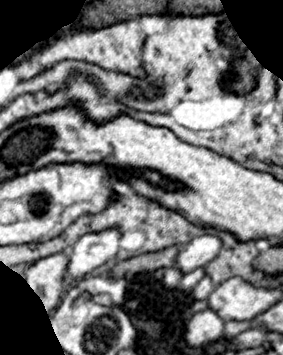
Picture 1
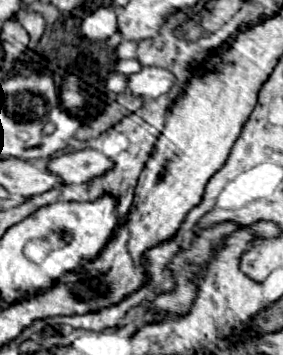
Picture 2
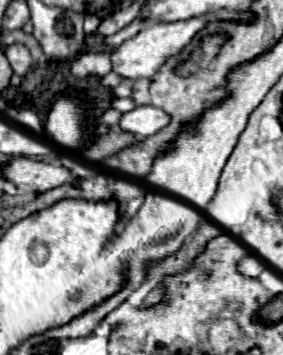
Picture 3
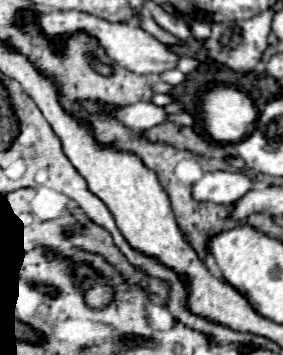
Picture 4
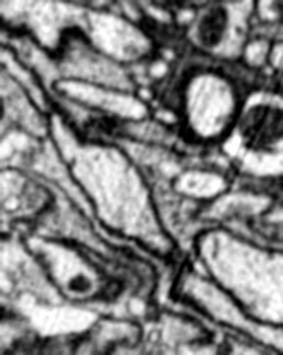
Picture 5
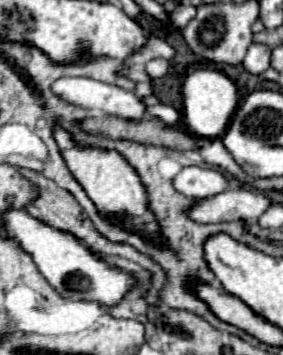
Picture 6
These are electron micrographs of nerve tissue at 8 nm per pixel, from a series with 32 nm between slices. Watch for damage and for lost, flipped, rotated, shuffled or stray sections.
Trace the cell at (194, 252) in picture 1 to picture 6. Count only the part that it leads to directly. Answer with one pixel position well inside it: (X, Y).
(91, 95)

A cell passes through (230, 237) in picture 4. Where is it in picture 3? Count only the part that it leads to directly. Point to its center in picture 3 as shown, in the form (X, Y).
(73, 233)

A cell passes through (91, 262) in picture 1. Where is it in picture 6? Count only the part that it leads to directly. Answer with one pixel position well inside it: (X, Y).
(196, 182)

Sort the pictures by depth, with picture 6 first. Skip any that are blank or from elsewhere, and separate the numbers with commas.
6, 5, 4, 3, 2, 1

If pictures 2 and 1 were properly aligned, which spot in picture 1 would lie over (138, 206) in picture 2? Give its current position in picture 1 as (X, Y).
(119, 171)

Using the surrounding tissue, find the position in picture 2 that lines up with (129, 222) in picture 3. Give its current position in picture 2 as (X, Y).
(118, 220)

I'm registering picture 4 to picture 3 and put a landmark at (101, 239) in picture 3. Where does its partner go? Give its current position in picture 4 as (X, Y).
(216, 265)

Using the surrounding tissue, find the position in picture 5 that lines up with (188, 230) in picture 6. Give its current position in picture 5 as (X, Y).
(185, 228)

